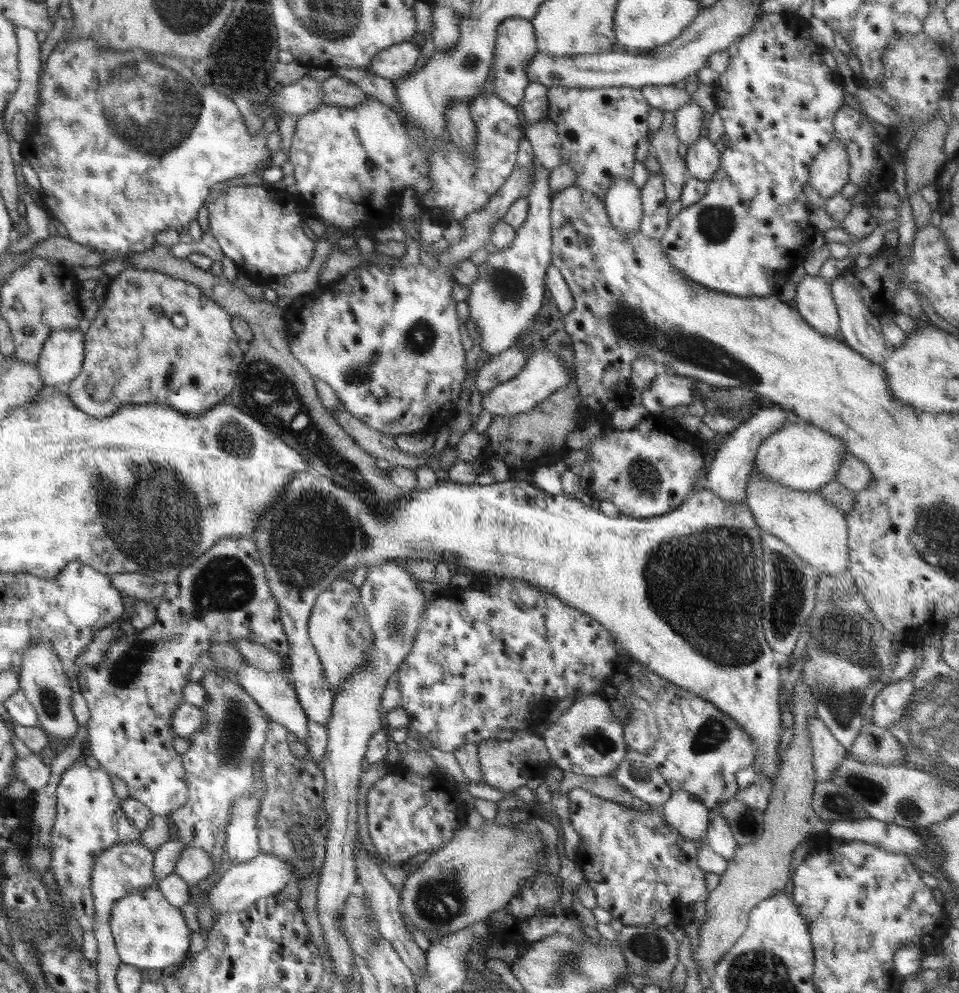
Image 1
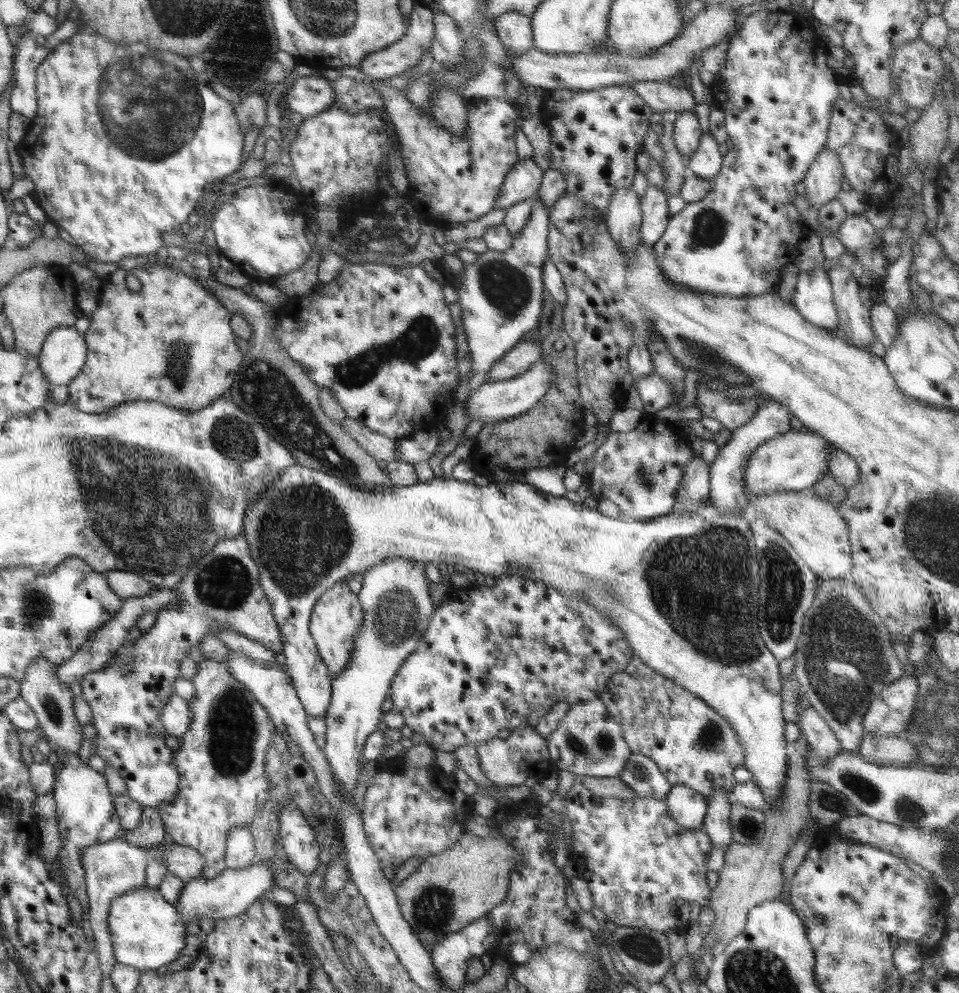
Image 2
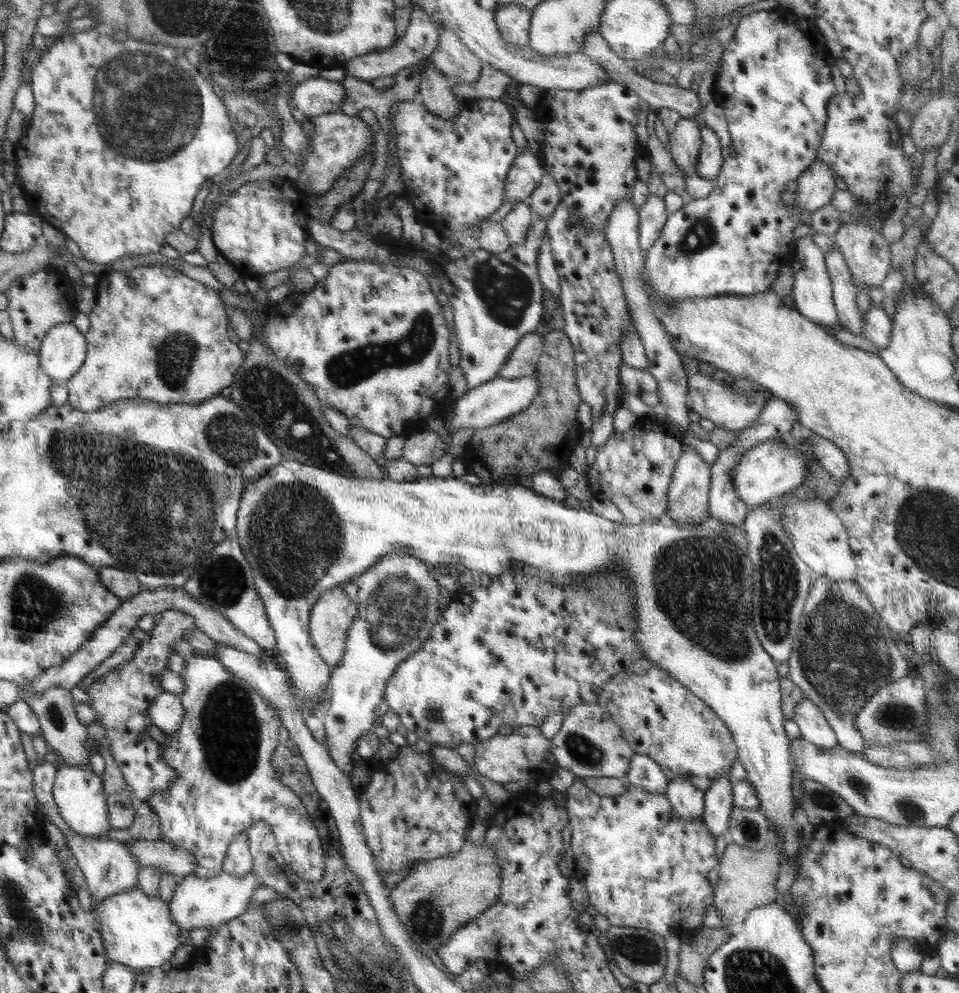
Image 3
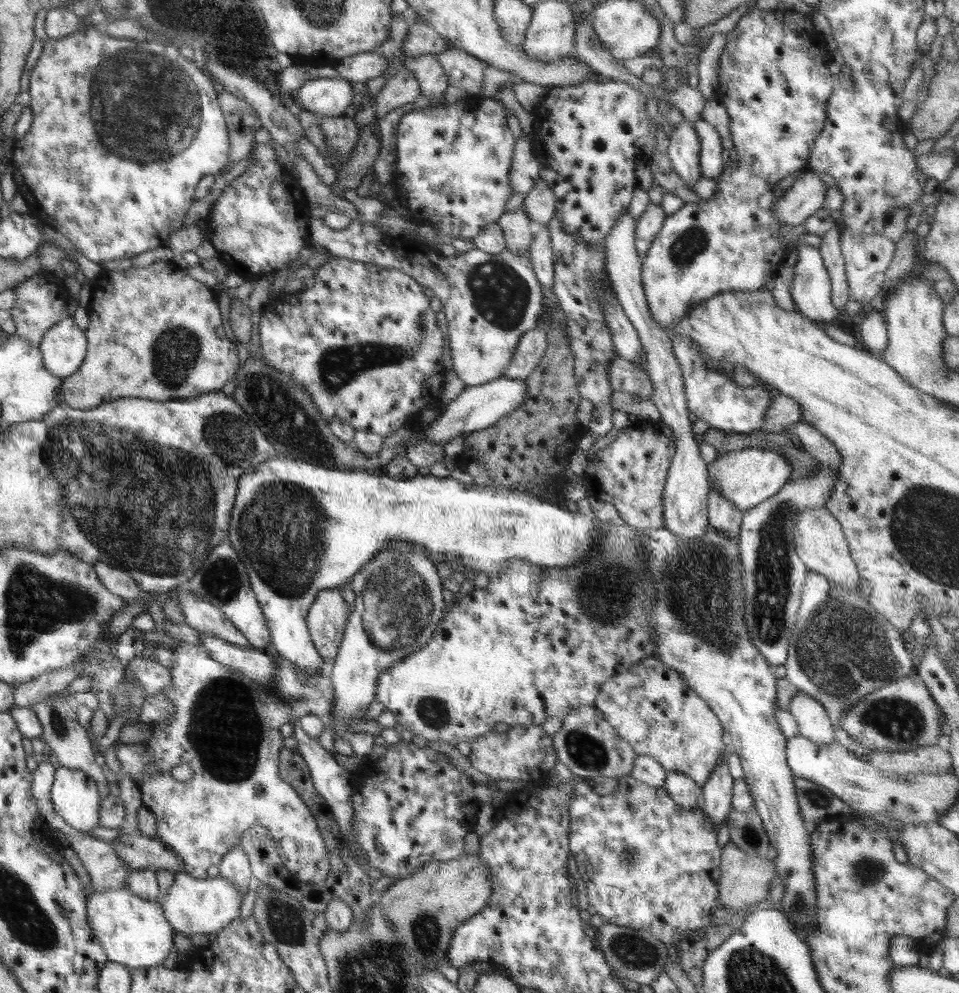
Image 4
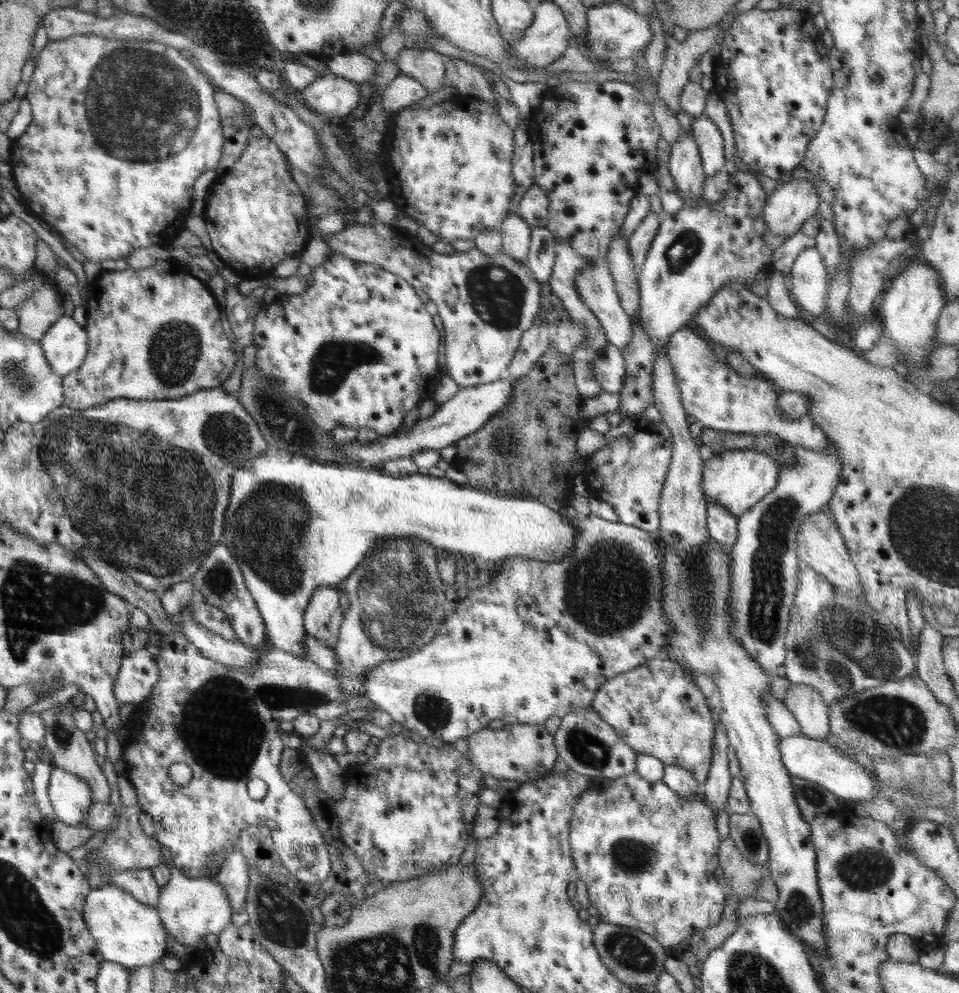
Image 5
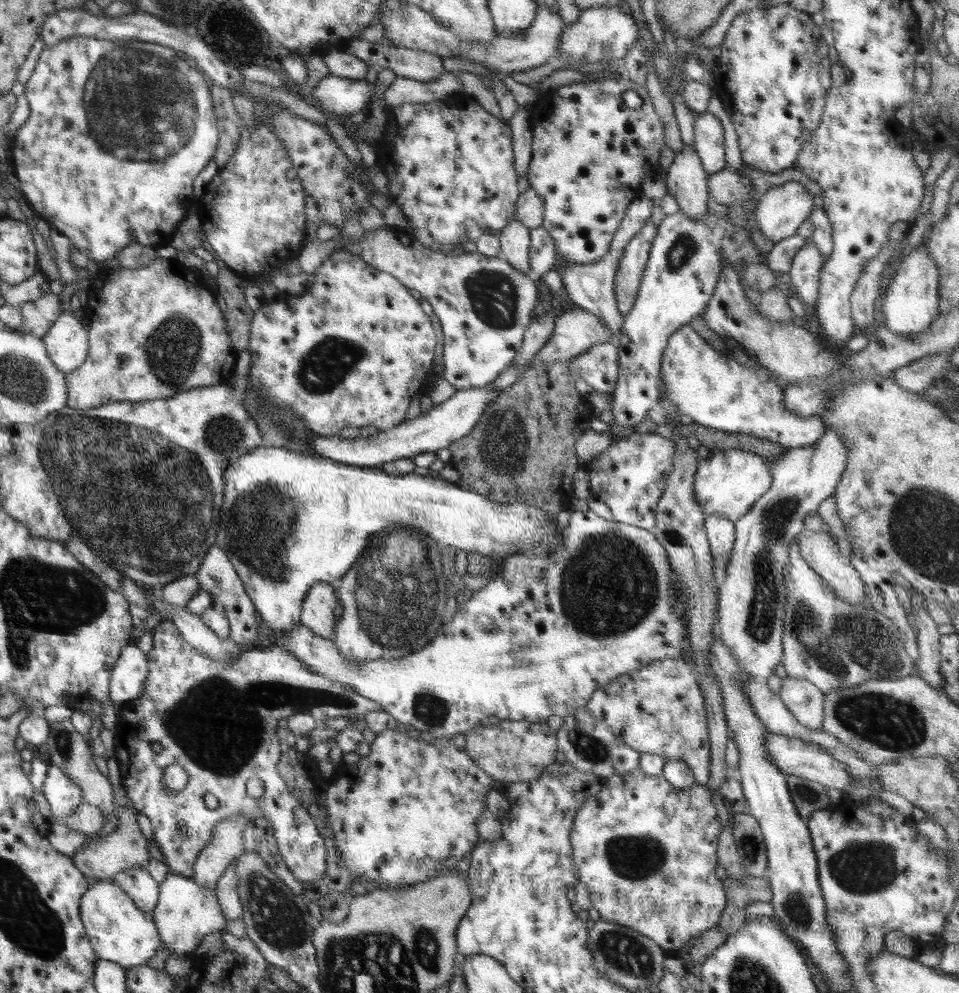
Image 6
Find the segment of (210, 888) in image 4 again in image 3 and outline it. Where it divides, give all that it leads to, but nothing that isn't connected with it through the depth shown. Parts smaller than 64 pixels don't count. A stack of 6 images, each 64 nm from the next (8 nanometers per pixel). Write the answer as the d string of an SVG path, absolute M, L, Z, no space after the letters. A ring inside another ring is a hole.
M252 870L246 875L230 875L222 871L212 878L186 874L180 878L172 898L168 900L169 910L173 921L180 925L180 928L190 931L193 928L212 926L216 929L222 922L237 918L248 909L248 902L256 888L260 888L260 877Z

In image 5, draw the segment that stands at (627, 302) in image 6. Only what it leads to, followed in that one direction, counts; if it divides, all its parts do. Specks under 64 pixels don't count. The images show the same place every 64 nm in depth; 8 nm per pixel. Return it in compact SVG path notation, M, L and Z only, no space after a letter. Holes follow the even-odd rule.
M650 211L646 217L640 221L640 225L636 227L632 236L628 240L630 247L630 255L632 255L632 263L634 263L634 271L640 276L640 269L644 264L650 245L660 228L660 218L658 214Z

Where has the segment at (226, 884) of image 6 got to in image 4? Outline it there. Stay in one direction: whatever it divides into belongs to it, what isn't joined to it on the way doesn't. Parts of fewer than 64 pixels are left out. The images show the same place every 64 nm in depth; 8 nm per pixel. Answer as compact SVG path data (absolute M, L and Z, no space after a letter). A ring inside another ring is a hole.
M241 843L222 858L219 874L232 881L242 895L248 893L248 885L254 882L254 879L251 876L250 861L241 848Z

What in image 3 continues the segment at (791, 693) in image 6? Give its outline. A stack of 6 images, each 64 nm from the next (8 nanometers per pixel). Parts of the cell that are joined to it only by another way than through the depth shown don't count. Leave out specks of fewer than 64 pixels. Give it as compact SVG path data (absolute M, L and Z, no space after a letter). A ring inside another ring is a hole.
M803 698L795 707L794 722L801 730L801 737L818 746L818 748L834 748L838 745L835 732L820 709L808 698Z

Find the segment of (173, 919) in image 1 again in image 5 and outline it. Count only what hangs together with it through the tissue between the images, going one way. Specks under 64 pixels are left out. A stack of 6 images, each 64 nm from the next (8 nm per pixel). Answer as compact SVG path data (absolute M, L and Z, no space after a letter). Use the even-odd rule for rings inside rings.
M112 884L91 889L87 895L88 926L92 926L92 934L104 946L104 958L129 969L154 965L163 958L168 948L168 933L155 906L140 902L135 895Z

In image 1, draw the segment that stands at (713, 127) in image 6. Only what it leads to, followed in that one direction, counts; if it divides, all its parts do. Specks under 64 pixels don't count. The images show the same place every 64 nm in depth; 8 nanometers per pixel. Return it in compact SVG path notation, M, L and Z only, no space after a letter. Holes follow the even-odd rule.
M700 137L687 148L685 157L688 176L698 180L709 181L720 168L721 153L708 137Z

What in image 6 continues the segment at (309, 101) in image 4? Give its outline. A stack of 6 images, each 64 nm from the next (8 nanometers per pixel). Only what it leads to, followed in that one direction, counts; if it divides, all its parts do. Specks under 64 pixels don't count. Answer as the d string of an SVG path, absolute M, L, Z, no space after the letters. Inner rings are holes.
M328 74L312 88L311 95L323 112L348 115L368 111L375 85Z

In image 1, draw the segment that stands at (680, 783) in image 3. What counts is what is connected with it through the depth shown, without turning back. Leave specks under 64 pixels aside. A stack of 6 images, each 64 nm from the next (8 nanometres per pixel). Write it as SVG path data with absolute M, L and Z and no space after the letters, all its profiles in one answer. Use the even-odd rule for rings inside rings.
M676 790L661 808L664 821L676 828L682 838L688 841L703 841L706 838L710 810L692 794Z

